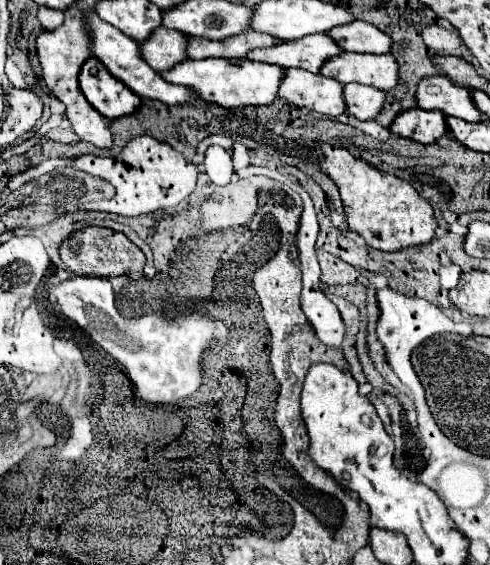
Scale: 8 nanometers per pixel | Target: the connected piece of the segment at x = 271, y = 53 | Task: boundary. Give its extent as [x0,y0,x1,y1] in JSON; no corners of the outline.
[247,34,341,72]

